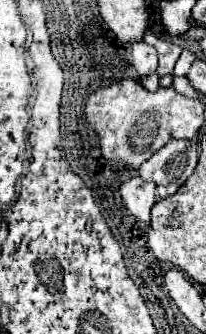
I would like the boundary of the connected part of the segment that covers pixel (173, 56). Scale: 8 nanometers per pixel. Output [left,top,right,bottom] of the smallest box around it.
[144,29,182,75]

